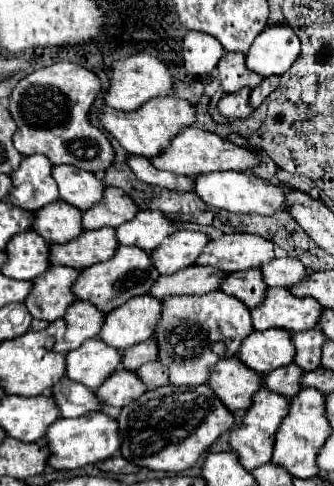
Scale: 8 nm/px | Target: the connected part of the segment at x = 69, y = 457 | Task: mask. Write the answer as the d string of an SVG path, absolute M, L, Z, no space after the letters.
M91 412L81 418L59 418L51 428L47 430L47 448L49 448L49 458L47 464L53 466L55 470L75 470L83 468L87 464L99 464L107 460L109 456L119 452L121 446L121 436L117 430L117 422L109 418L105 412Z

